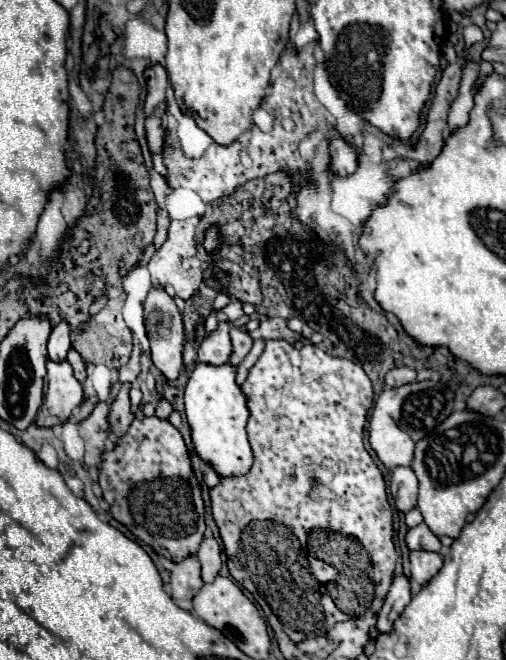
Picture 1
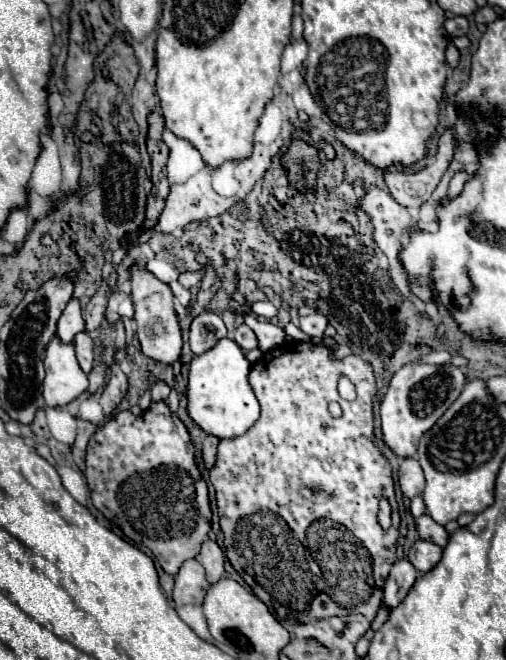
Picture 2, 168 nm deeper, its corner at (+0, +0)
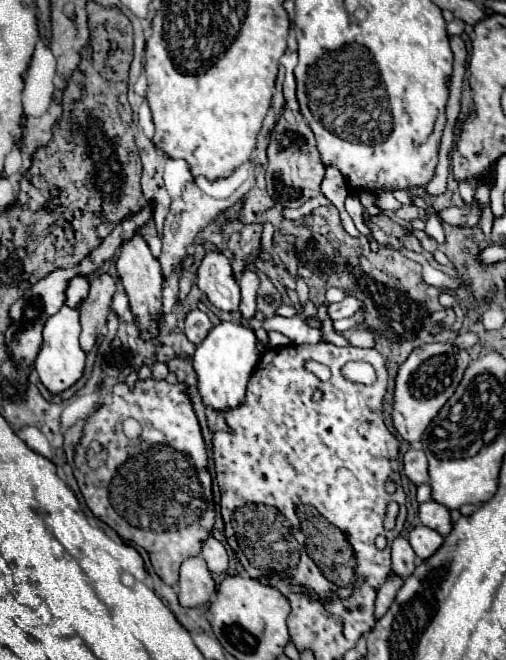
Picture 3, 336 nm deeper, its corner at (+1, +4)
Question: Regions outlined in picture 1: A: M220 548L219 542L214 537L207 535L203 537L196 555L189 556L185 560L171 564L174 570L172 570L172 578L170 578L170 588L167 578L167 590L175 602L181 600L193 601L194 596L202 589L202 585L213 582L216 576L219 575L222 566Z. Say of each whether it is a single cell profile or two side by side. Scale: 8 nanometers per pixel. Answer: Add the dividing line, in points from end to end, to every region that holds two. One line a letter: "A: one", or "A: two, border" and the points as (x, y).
A: two, border (195, 555), (200, 564), (200, 576), (204, 583)

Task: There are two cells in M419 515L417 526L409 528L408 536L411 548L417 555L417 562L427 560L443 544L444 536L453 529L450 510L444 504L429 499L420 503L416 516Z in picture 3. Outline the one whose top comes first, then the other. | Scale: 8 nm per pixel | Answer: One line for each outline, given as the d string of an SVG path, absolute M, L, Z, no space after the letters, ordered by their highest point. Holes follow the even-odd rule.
M429 499L427 502L420 503L419 509L416 512L416 516L419 515L418 522L423 525L437 529L437 532L441 533L441 536L447 536L453 529L452 516L450 510L445 508L444 504Z
M416 523L417 526L409 528L408 536L411 548L417 555L417 562L427 560L443 544L444 536L437 532L437 529L429 528L423 523Z

